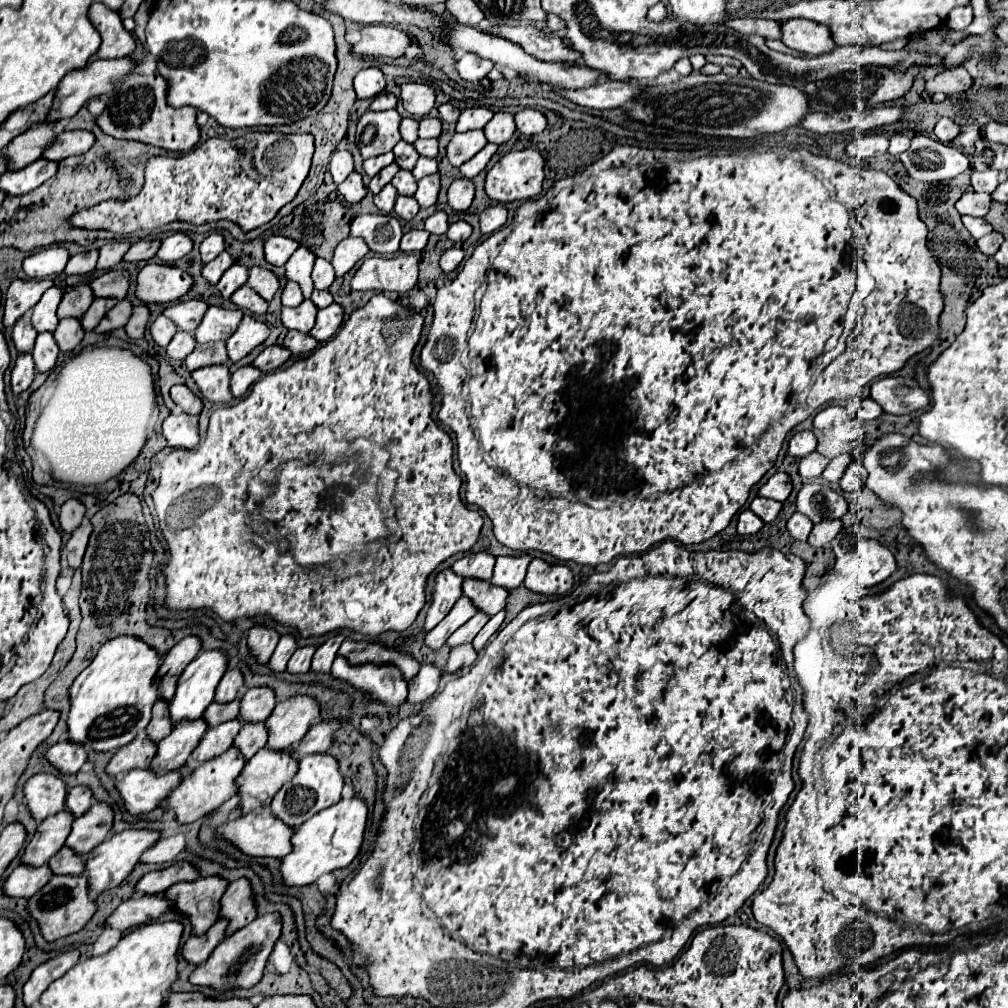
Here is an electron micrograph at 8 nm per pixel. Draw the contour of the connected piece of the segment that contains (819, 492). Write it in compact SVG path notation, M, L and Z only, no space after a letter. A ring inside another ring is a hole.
M824 484L802 486L802 490L798 492L796 506L798 506L798 512L808 516L814 524L822 520L842 518L848 510L846 500L830 486L824 486Z

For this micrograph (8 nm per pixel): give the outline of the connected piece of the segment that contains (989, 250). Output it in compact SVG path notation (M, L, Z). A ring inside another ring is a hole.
M990 232L988 236L984 236L984 238L976 240L976 246L980 248L980 252L982 252L982 254L986 254L986 256L994 256L1002 242L1004 242L1004 236L1000 236L998 232Z

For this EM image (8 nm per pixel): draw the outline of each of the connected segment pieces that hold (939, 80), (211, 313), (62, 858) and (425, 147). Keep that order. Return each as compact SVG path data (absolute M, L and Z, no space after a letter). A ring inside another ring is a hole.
M954 66L954 68L948 68L940 74L936 74L934 78L926 80L926 90L930 94L934 92L944 92L944 94L958 94L958 92L964 92L972 86L972 78L968 74L968 70L964 66Z
M210 306L208 312L204 314L200 326L196 328L194 338L198 344L228 340L236 332L240 320L242 320L240 310L226 310L220 306Z
M62 848L60 852L56 852L50 862L48 868L52 870L54 876L80 876L84 868L80 868L80 864L84 864L82 856L72 856L72 852L68 852L68 848Z
M418 138L414 142L414 148L420 156L426 156L426 158L436 158L438 156L438 140L436 138L428 138L428 140Z

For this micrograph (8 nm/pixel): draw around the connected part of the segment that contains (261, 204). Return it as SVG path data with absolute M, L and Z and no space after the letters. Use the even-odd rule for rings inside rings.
M248 132L236 140L210 138L204 144L190 150L190 154L180 158L156 156L150 158L144 166L144 188L138 196L128 200L106 200L92 208L74 212L68 218L68 224L74 228L86 230L110 230L114 234L126 236L136 230L152 230L176 220L202 226L206 222L230 220L238 224L244 232L250 232L266 222L270 222L278 210L294 200L302 182L308 176L310 162L314 154L314 136L312 134L280 134L280 132Z

